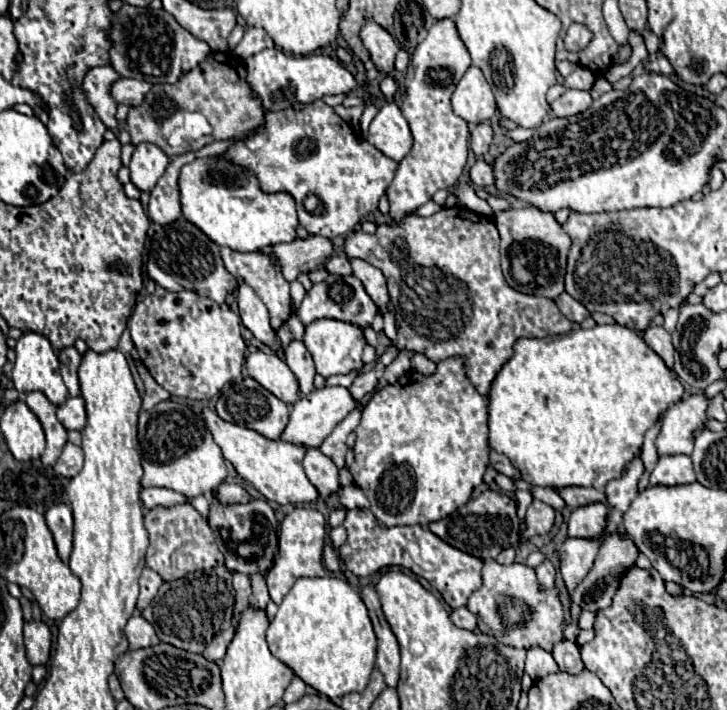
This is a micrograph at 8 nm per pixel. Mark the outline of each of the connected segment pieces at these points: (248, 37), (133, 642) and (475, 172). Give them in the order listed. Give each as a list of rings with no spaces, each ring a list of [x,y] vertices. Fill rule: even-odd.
[[[247,28],[245,36],[241,38],[241,42],[233,50],[233,54],[239,56],[239,58],[249,58],[251,54],[257,54],[259,50],[265,50],[265,48],[271,48],[271,46],[275,46],[275,44],[263,28]]]
[[[141,614],[129,618],[129,622],[125,626],[125,636],[127,636],[131,650],[139,650],[139,648],[159,644],[159,638],[157,638],[153,626]]]
[[[477,160],[477,162],[471,166],[469,178],[471,178],[473,184],[485,186],[485,188],[487,188],[487,186],[493,186],[493,182],[495,182],[495,178],[493,178],[493,168],[491,168],[487,162],[483,162],[483,160]]]

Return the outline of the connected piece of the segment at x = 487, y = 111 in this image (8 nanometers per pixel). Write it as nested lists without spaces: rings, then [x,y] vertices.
[[[471,66],[465,76],[459,80],[453,96],[451,106],[457,116],[471,124],[485,122],[495,116],[497,104],[491,92],[491,86],[483,78],[483,72],[475,66]]]

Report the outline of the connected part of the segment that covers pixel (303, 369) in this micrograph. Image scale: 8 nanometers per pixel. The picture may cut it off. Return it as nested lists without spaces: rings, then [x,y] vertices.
[[[291,342],[285,348],[285,356],[287,356],[287,366],[293,370],[293,374],[297,376],[299,388],[303,394],[309,394],[313,390],[313,376],[315,372],[315,364],[311,354],[307,352],[303,342]]]

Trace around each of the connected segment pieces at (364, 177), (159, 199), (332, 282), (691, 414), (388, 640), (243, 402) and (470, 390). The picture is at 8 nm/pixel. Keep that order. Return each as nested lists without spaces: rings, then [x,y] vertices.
[[[323,100],[305,104],[303,110],[287,108],[281,112],[267,112],[263,128],[243,140],[233,142],[221,154],[221,158],[227,158],[235,166],[243,166],[245,170],[251,170],[259,178],[259,186],[263,192],[291,194],[297,204],[297,214],[299,214],[301,226],[309,234],[319,234],[325,238],[349,234],[367,214],[375,212],[379,198],[385,194],[385,190],[391,184],[395,170],[397,170],[395,160],[387,158],[383,152],[379,152],[367,140],[359,138],[353,132],[353,128],[341,116],[337,116],[333,112],[333,108],[327,106]]]
[[[195,152],[175,156],[165,174],[159,178],[155,188],[151,190],[149,200],[149,218],[161,226],[175,222],[181,216],[181,202],[179,202],[179,170],[197,158]]]
[[[327,276],[323,282],[313,284],[311,290],[305,294],[301,306],[299,306],[299,320],[307,326],[313,320],[319,318],[333,318],[333,320],[343,320],[343,322],[351,322],[359,328],[367,328],[373,324],[373,318],[377,314],[377,306],[375,302],[367,296],[361,280],[357,280],[355,276]]]
[[[693,394],[667,408],[661,432],[655,440],[659,456],[689,456],[693,452],[693,440],[703,432],[703,422],[707,420],[707,404],[709,400],[703,394]]]
[[[365,586],[361,592],[361,598],[369,610],[369,618],[373,622],[375,634],[377,634],[377,668],[385,676],[385,684],[395,688],[399,680],[399,644],[395,634],[391,632],[379,604],[379,596],[375,588]]]
[[[243,378],[241,382],[235,382],[233,386],[229,386],[217,400],[215,408],[223,420],[251,428],[271,440],[281,438],[289,420],[289,406],[285,402],[279,402],[279,398],[275,398],[269,390],[263,390],[263,386],[259,386],[259,382],[255,382],[253,378]]]
[[[461,358],[439,362],[433,376],[411,370],[399,382],[379,390],[365,406],[355,434],[355,462],[349,472],[367,496],[369,510],[383,526],[427,526],[447,518],[469,502],[473,488],[483,482],[483,474],[489,468],[487,398],[467,380],[467,368]]]

